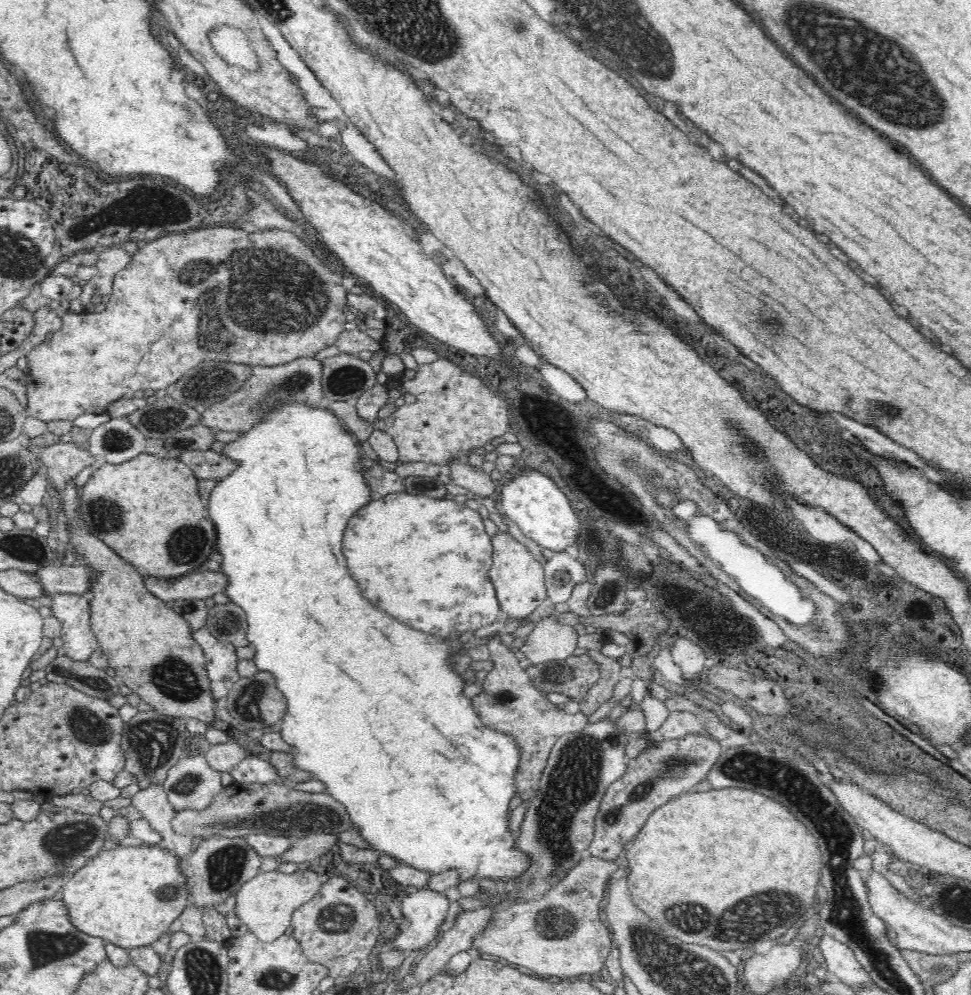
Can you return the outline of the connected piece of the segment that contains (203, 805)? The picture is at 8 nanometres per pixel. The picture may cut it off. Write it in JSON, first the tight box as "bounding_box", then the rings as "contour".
{"bounding_box":[161,755,226,812],"contour":[[[205,755],[182,756],[168,768],[164,774],[161,785],[166,792],[168,802],[173,806],[175,812],[189,810],[200,812],[207,809],[216,796],[222,794],[226,788],[222,785],[220,773],[214,770],[207,761]]]}

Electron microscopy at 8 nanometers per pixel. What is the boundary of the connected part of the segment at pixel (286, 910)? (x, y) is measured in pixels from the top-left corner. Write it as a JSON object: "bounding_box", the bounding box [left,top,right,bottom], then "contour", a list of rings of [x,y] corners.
{"bounding_box":[232,869,322,941],"contour":[[[298,869],[292,874],[284,874],[278,870],[257,873],[238,890],[232,901],[232,909],[258,939],[262,941],[276,939],[289,930],[291,912],[299,904],[312,899],[322,884],[320,876],[310,869],[302,871]]]}

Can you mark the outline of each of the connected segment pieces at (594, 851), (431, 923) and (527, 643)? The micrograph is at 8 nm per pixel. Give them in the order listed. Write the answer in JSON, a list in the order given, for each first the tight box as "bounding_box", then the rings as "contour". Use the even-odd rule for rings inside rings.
[{"bounding_box":[585,730,726,863],"contour":[[[690,730],[674,738],[651,738],[646,746],[636,754],[636,758],[623,760],[622,774],[614,778],[602,792],[598,808],[592,822],[592,835],[587,843],[585,857],[614,863],[618,854],[628,845],[630,838],[640,826],[640,816],[646,814],[650,806],[672,798],[674,794],[686,792],[707,778],[712,767],[717,764],[726,746],[707,732]],[[638,822],[638,826],[634,824]],[[636,826],[636,828],[634,828]]]},{"bounding_box":[396,886,451,953],"contour":[[[430,886],[408,892],[402,898],[402,911],[412,924],[396,937],[396,947],[406,949],[408,953],[434,942],[438,936],[435,928],[447,917],[451,908],[446,894],[430,889]]]},{"bounding_box":[520,615,579,665],"contour":[[[551,615],[535,624],[520,649],[526,655],[527,665],[568,661],[571,655],[579,653],[577,638],[573,626],[562,624],[558,616]]]}]

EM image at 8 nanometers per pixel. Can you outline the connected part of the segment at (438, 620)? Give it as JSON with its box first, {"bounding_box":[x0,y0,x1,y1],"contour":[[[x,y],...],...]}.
{"bounding_box":[342,490,503,639],"contour":[[[394,490],[386,492],[386,494],[378,494],[369,497],[362,506],[358,506],[358,510],[354,510],[348,515],[346,522],[342,526],[342,554],[344,554],[344,562],[346,568],[350,572],[350,576],[356,582],[356,588],[360,590],[360,594],[374,606],[378,606],[380,610],[384,610],[388,616],[416,628],[422,630],[426,634],[434,637],[445,639],[452,634],[461,634],[463,632],[475,631],[482,626],[488,626],[492,622],[503,616],[498,597],[491,578],[489,577],[488,566],[490,566],[491,541],[490,536],[484,531],[482,518],[478,512],[470,509],[466,504],[458,504],[454,499],[431,498],[423,494],[409,494],[405,490]]]}

